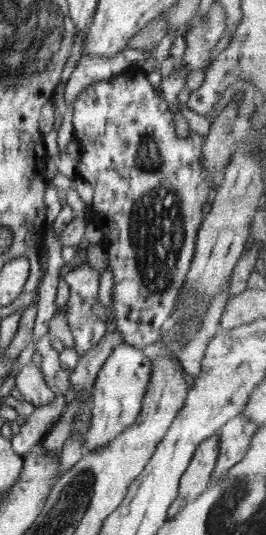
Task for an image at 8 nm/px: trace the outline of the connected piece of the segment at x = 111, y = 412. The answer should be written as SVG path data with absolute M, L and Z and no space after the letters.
M121 342L101 366L93 387L91 422L86 433L84 451L100 450L119 437L137 420L141 403L150 384L152 361L133 344Z

